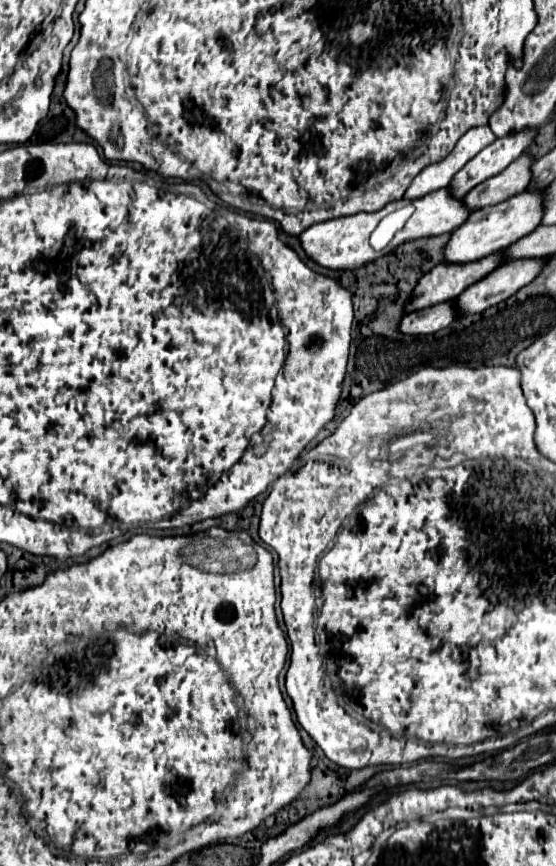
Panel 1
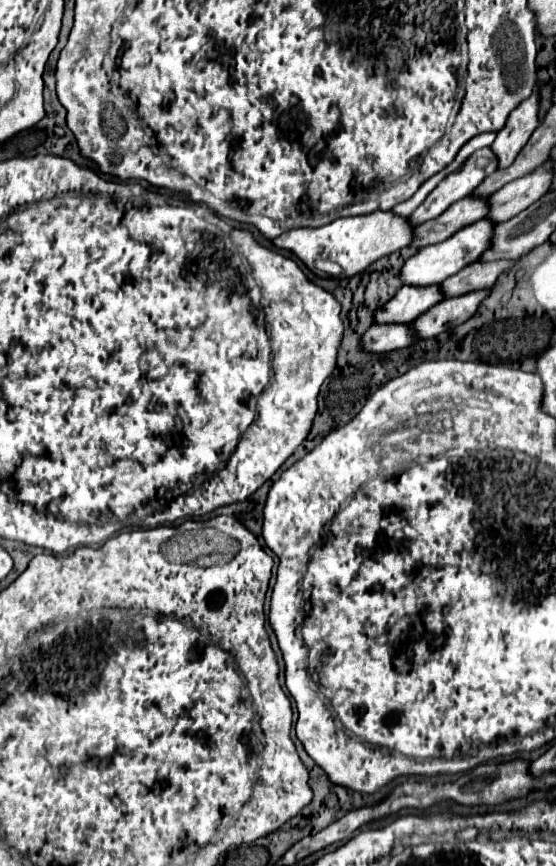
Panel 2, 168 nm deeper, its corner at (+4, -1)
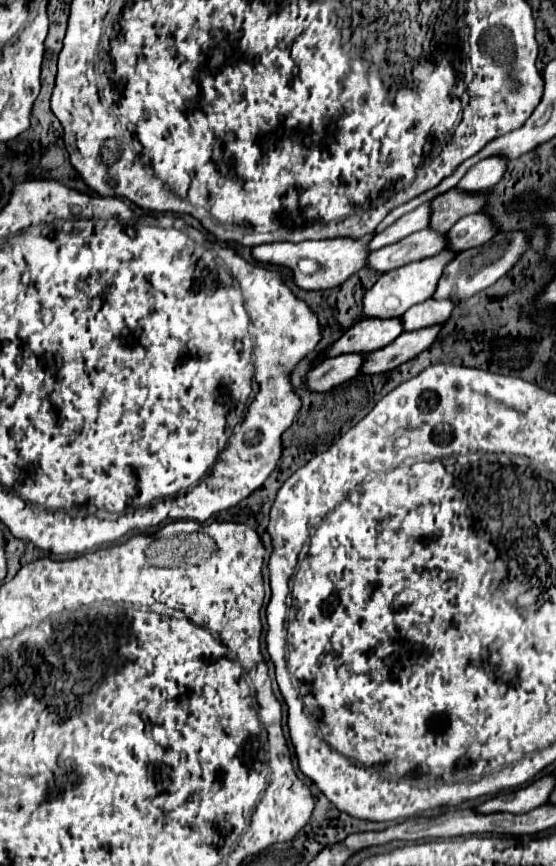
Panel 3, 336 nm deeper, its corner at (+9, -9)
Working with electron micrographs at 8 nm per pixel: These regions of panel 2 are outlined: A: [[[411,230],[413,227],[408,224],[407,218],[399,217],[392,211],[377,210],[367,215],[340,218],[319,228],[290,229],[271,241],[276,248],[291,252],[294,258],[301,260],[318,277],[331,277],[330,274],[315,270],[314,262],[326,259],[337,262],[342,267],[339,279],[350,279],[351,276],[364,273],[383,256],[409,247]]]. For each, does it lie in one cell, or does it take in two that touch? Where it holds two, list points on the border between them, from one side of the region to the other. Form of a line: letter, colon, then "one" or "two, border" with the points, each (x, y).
A: one

